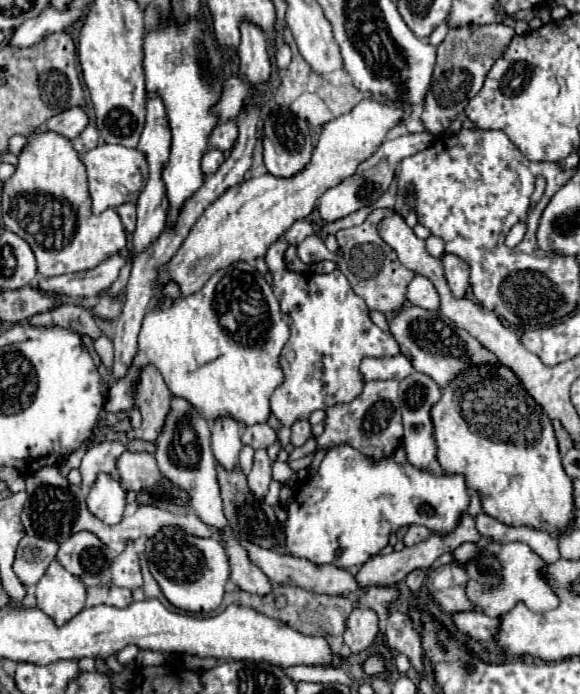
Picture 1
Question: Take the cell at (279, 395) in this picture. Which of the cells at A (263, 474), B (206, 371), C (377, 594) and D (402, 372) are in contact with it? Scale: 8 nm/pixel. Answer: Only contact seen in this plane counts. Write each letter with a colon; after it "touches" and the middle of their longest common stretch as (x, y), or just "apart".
A: apart
B: touches (281, 349)
C: apart
D: touches (374, 357)

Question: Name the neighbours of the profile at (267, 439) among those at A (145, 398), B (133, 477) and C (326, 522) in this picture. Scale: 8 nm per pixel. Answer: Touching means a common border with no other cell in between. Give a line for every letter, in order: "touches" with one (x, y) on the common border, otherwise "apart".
A: apart
B: apart
C: apart

